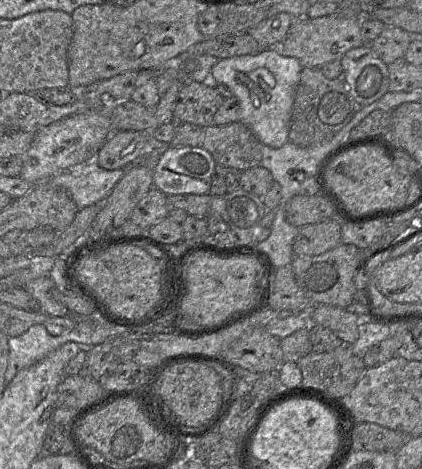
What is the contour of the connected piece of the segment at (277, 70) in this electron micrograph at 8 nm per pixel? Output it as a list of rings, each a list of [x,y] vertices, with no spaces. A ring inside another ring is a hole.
[[[277,47],[256,54],[219,59],[210,72],[210,83],[227,85],[240,104],[240,121],[262,144],[279,148],[289,141],[295,92],[303,69],[297,58],[284,56]]]

